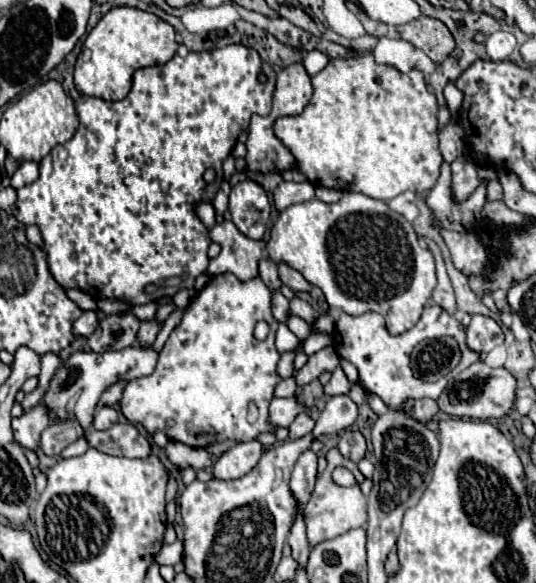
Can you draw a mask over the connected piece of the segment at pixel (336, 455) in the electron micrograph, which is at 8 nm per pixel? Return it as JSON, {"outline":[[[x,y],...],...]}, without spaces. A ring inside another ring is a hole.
{"outline":[[[330,449],[326,453],[326,459],[328,459],[328,467],[326,471],[318,477],[316,481],[316,487],[314,487],[314,493],[304,509],[304,519],[306,519],[306,529],[308,529],[308,541],[310,541],[310,547],[312,545],[318,545],[320,541],[326,541],[326,539],[332,539],[332,537],[338,537],[338,535],[344,535],[346,531],[350,529],[356,529],[356,527],[366,527],[366,497],[364,493],[360,491],[360,483],[364,481],[364,475],[358,471],[358,465],[352,463],[350,459],[342,457],[342,453],[338,449]],[[336,467],[346,467],[354,473],[358,485],[354,487],[340,487],[332,481],[332,471]]]}

